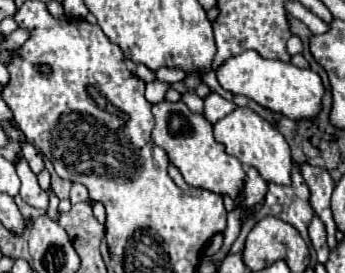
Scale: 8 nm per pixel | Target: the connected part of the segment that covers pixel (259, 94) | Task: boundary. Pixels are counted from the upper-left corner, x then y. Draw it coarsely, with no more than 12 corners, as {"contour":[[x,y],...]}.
{"contour":[[254,50],[224,60],[216,78],[292,120],[314,118],[324,94],[308,68]]}

